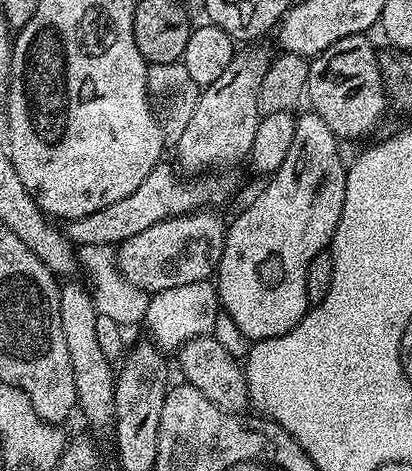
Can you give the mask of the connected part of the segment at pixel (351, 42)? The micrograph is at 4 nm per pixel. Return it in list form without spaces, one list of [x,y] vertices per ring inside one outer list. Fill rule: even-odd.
[[[355,34],[330,44],[326,52],[316,55],[308,64],[307,101],[312,101],[311,113],[326,120],[337,139],[364,138],[380,122],[384,114],[386,95],[378,50],[372,47],[371,37]]]

